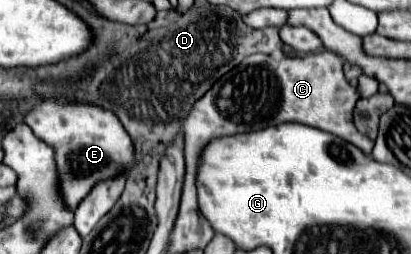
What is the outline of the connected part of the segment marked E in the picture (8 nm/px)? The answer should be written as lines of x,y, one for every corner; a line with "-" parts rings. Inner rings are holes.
48,95
48,103
40,103
40,107
36,107
36,111
32,111
32,115
28,115
28,119
24,121
26,125
32,127
38,139
42,139
46,145
54,149
58,191
68,209
76,209
78,203
94,189
96,181
116,179
118,175
130,173
132,167
136,165
136,151
130,135
116,119
116,115
110,115
110,111
100,111
100,107
64,107
64,103
60,103
60,97
56,97
56,103
52,103
52,95

